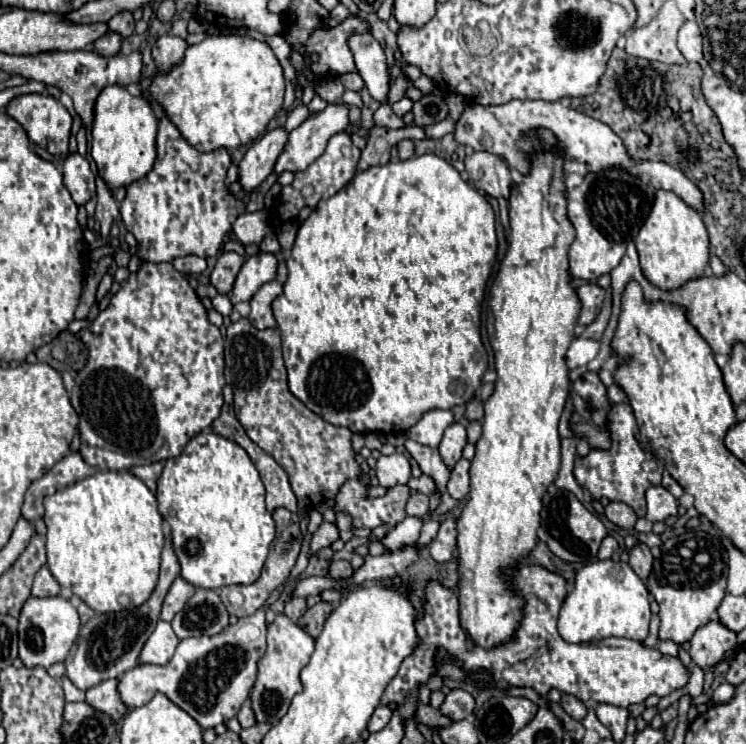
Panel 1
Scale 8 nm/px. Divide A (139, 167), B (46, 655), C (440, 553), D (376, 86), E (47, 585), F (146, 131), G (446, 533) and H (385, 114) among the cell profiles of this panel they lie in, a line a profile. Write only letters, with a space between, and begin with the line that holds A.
A F
B
C G
D
E
H

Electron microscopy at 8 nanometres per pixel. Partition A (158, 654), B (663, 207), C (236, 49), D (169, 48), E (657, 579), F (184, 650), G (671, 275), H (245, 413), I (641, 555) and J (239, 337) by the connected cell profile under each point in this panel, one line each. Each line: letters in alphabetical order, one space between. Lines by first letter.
A
B G
C
D
E
F
H J
I

